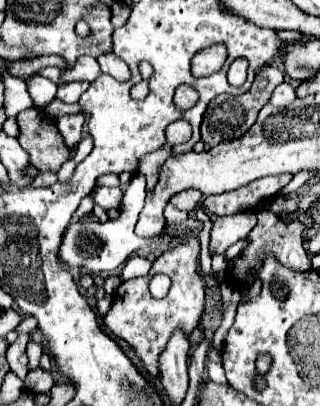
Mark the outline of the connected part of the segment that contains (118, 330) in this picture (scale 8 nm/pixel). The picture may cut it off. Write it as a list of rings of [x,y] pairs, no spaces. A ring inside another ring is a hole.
[[[190,236],[184,244],[164,252],[162,256],[156,258],[156,262],[150,268],[150,274],[142,276],[142,278],[132,278],[122,282],[116,292],[114,292],[114,302],[110,312],[104,316],[104,324],[110,328],[110,332],[122,340],[126,340],[130,346],[134,346],[134,350],[138,352],[138,356],[142,358],[146,370],[152,376],[158,376],[160,372],[160,354],[164,352],[170,336],[174,330],[182,330],[186,338],[190,338],[192,330],[198,326],[202,310],[204,310],[204,282],[198,274],[198,256],[200,256],[200,244],[198,244],[198,236]],[[154,274],[168,274],[172,280],[170,292],[166,298],[156,300],[150,294],[150,278]]]

